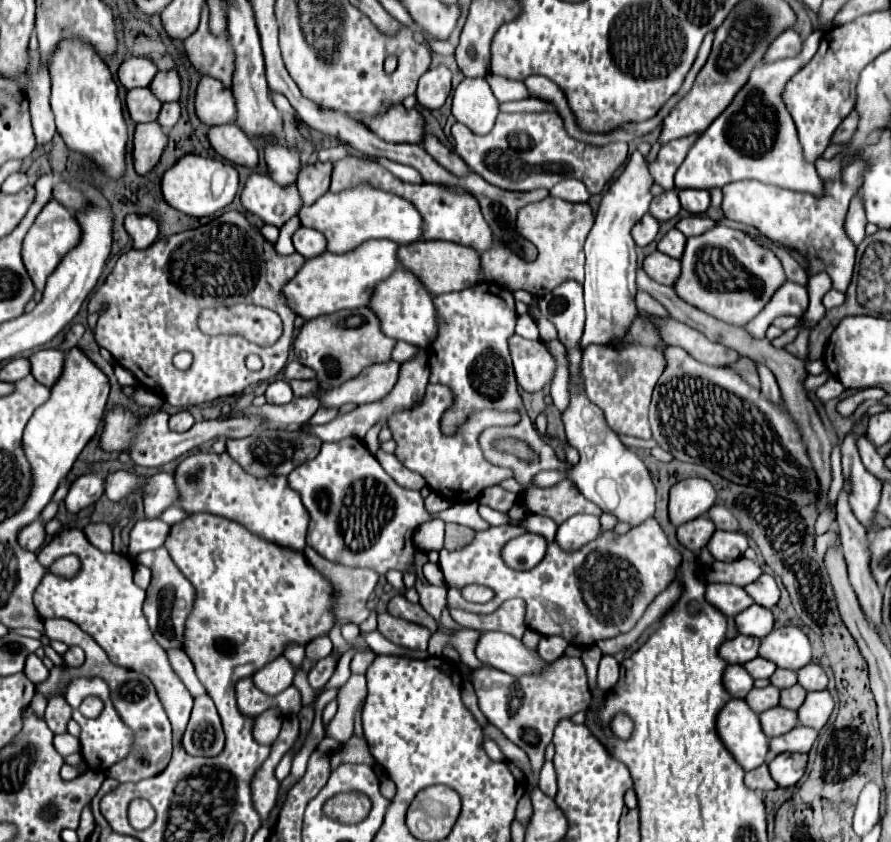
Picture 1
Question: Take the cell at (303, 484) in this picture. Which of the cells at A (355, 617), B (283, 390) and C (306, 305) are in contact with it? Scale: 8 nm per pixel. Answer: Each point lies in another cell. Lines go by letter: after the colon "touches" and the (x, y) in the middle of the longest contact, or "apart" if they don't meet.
A: touches (342, 564)
B: apart
C: apart

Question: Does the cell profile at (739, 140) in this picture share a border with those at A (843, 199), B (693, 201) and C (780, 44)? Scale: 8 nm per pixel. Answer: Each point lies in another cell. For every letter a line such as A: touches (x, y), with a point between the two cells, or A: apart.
A: touches (779, 186)
B: touches (694, 188)
C: touches (785, 57)

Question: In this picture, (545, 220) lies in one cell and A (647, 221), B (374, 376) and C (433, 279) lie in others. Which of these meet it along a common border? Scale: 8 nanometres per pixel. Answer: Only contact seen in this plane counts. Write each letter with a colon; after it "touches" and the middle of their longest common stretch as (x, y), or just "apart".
A: apart
B: apart
C: touches (482, 267)

